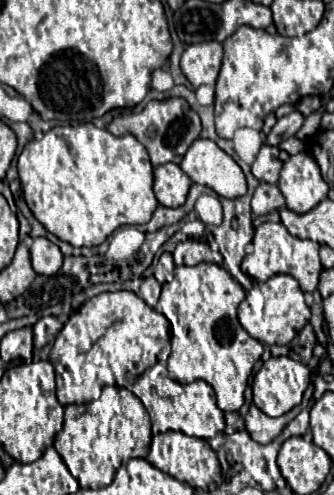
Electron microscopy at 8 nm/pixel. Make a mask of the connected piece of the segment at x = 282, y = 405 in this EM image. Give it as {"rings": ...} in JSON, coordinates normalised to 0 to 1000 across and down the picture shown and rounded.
{"rings":[[[808,723],[760,756],[760,816],[802,840],[826,844],[868,832],[904,812],[904,796],[928,772],[928,743],[856,723]]]}

